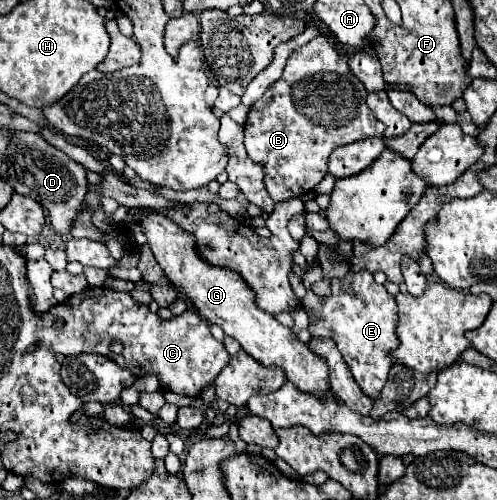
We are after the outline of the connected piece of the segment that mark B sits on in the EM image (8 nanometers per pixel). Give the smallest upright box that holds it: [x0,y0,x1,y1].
[244,36,384,202]

